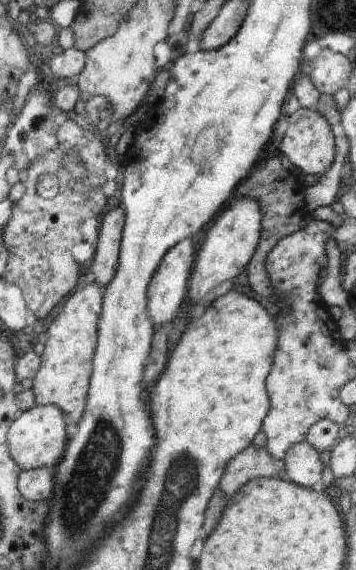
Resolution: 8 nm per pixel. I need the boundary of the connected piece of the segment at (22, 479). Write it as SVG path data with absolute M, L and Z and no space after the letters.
M47 468L22 470L17 481L20 493L31 502L50 501L53 497L54 472Z

